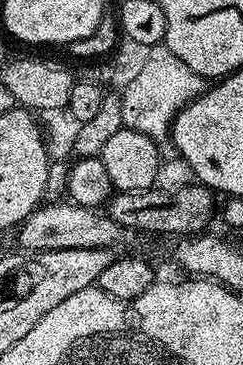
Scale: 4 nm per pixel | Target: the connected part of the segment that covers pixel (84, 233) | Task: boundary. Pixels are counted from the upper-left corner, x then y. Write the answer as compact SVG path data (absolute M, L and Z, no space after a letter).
M57 199L33 210L19 225L20 248L25 251L75 251L76 249L113 249L127 237L127 230L96 208L79 206L69 199Z

